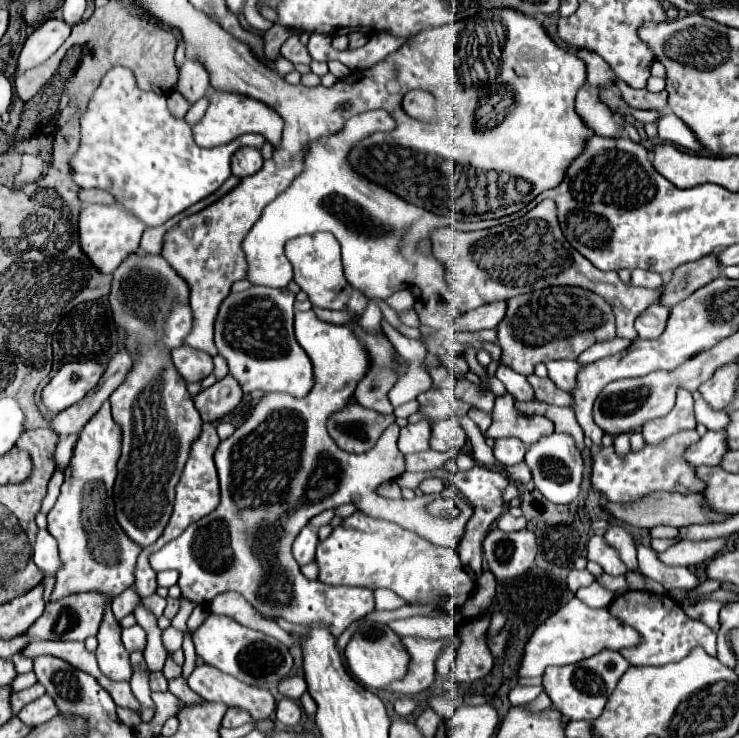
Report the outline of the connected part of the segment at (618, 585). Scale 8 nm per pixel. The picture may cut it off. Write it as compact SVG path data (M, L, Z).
M603 574L601 578L597 578L599 584L603 584L605 588L617 592L617 590L629 590L629 582L625 576L609 576L609 574Z

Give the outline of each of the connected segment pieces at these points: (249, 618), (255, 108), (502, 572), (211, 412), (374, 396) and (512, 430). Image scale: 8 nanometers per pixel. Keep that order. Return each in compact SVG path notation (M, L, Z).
M225 592L219 594L217 598L213 598L211 602L211 612L213 614L221 614L221 616L229 616L233 620L237 620L239 624L253 628L253 630L261 630L273 638L277 638L279 642L283 642L285 646L295 646L295 640L277 626L277 622L263 618L261 614L257 614L253 610L253 606L237 592Z
M209 88L207 100L209 100L209 106L207 106L205 116L193 126L193 138L199 146L213 148L213 146L219 146L219 144L227 144L227 142L231 142L237 136L247 134L247 132L263 134L265 138L269 138L269 142L273 146L281 140L283 120L281 120L281 116L277 116L275 110L271 110L263 102L257 102L257 100L247 96L233 94L233 92L215 90L215 88Z
M493 528L483 542L483 556L497 582L517 578L535 564L537 536L527 528L517 532Z
M227 374L223 380L215 382L211 388L201 390L197 396L193 396L193 402L203 418L203 422L215 422L217 418L231 412L241 402L241 388L239 382Z
M351 324L351 328L357 332L357 336L363 340L365 348L369 350L373 358L373 366L369 374L359 382L355 400L381 414L393 414L393 406L387 400L387 392L397 382L397 372L393 364L393 346L385 336L373 336L359 328L359 324Z
M509 393L495 398L493 424L485 436L519 438L525 446L537 442L541 436L553 432L553 422L545 416L525 416L515 410L515 399Z

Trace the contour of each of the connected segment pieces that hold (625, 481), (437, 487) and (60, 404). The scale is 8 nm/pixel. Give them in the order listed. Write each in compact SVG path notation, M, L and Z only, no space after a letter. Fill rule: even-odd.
M681 430L681 432L665 438L665 442L661 442L657 446L645 446L639 452L631 450L629 454L623 454L623 456L617 454L613 446L601 448L593 456L591 486L593 486L593 490L603 494L607 502L625 504L625 506L639 502L653 492L681 492L681 494L701 492L701 490L705 490L705 482L701 478L697 478L695 466L689 466L689 462L685 462L685 458L681 458L681 454L685 454L685 450L693 442L697 442L697 438L699 438L699 434L695 430Z
M429 478L429 480L423 480L419 488L421 488L425 494L439 494L445 486L443 486L443 482L437 480L437 478Z
M95 360L69 362L43 388L41 398L51 412L61 412L77 404L101 380L105 366Z

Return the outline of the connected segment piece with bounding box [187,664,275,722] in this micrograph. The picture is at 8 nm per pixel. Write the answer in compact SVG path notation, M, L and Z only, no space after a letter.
M209 664L197 666L187 682L189 688L197 692L203 700L225 702L227 706L245 708L251 712L251 718L255 722L269 718L269 714L275 710L275 698L269 690L247 686Z

